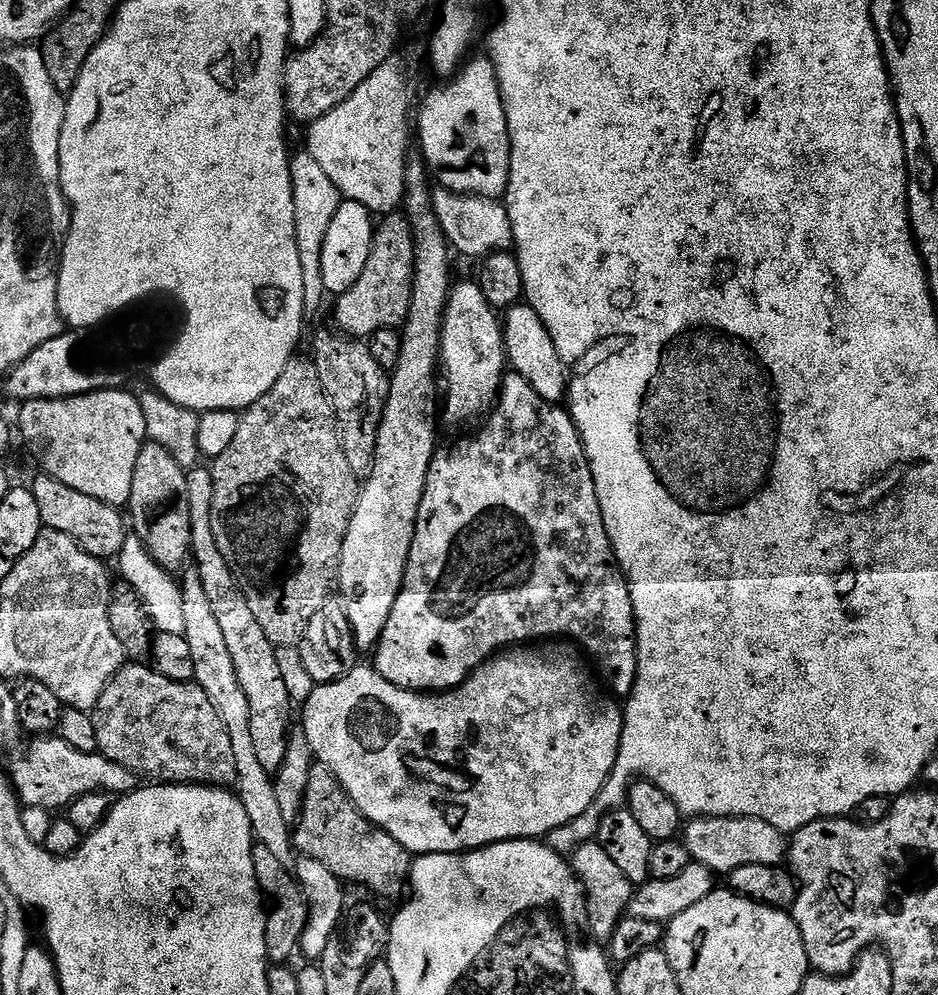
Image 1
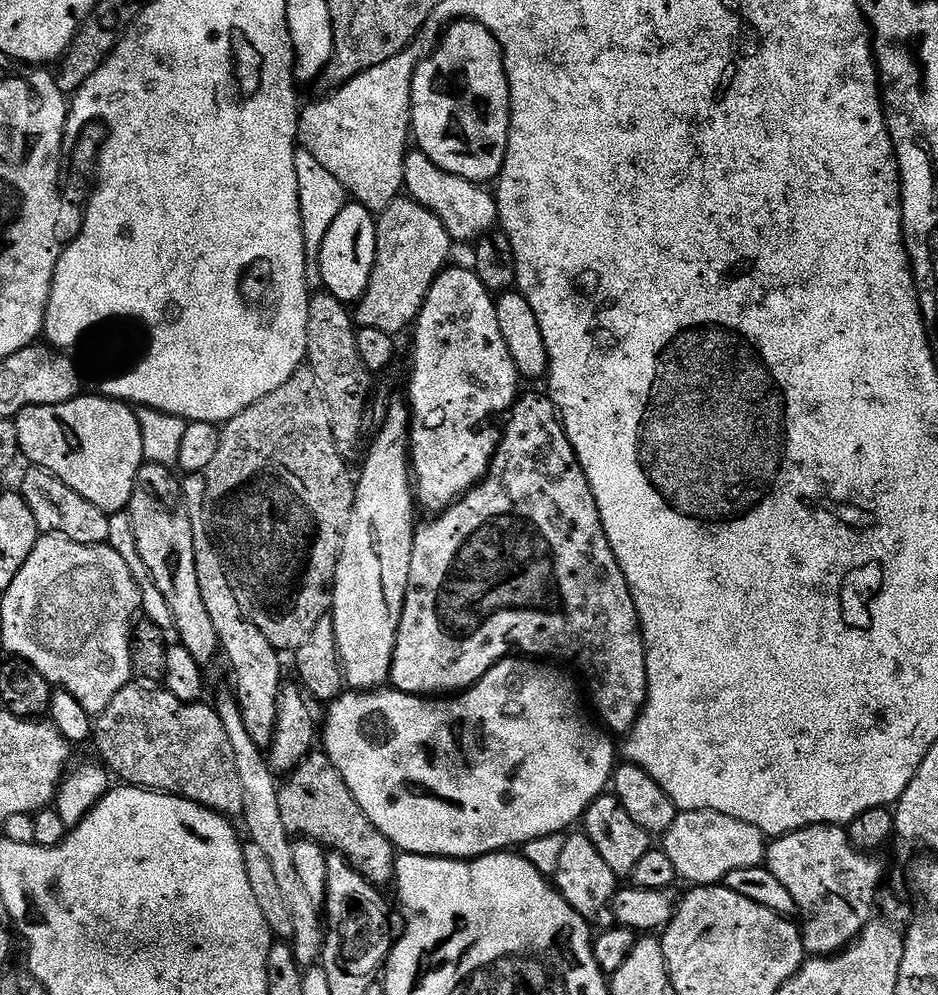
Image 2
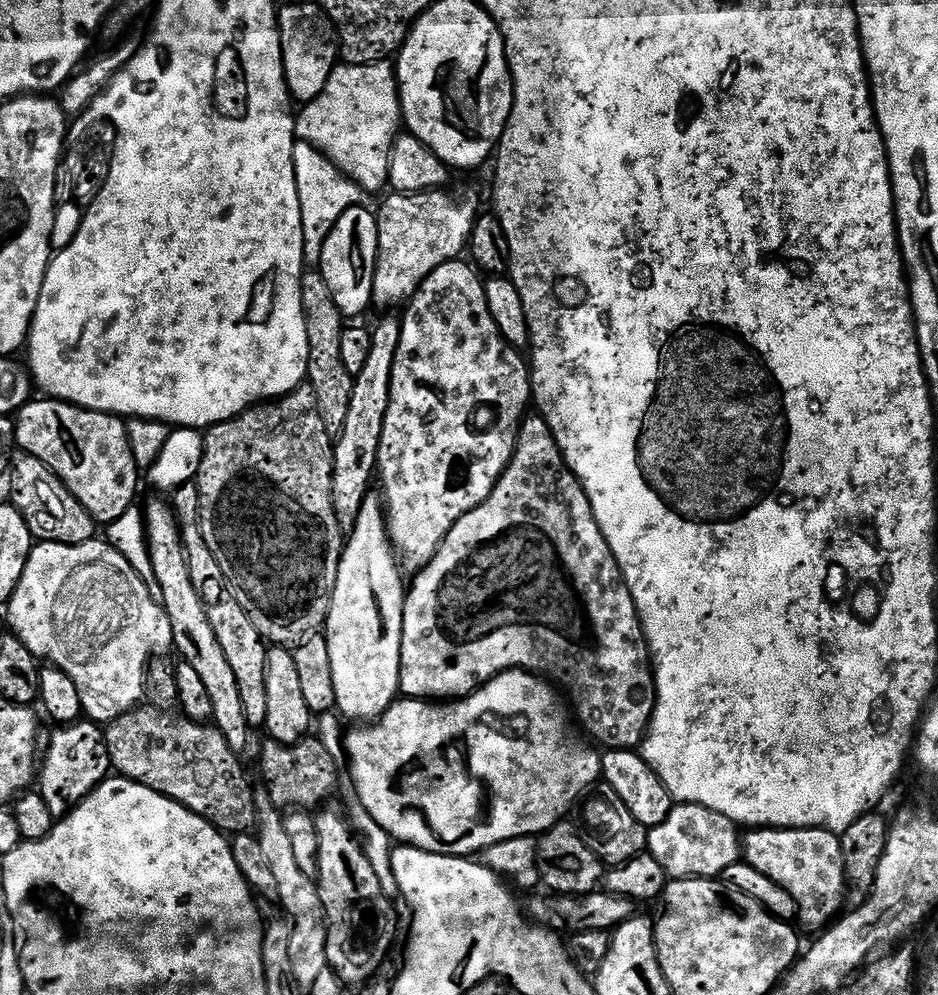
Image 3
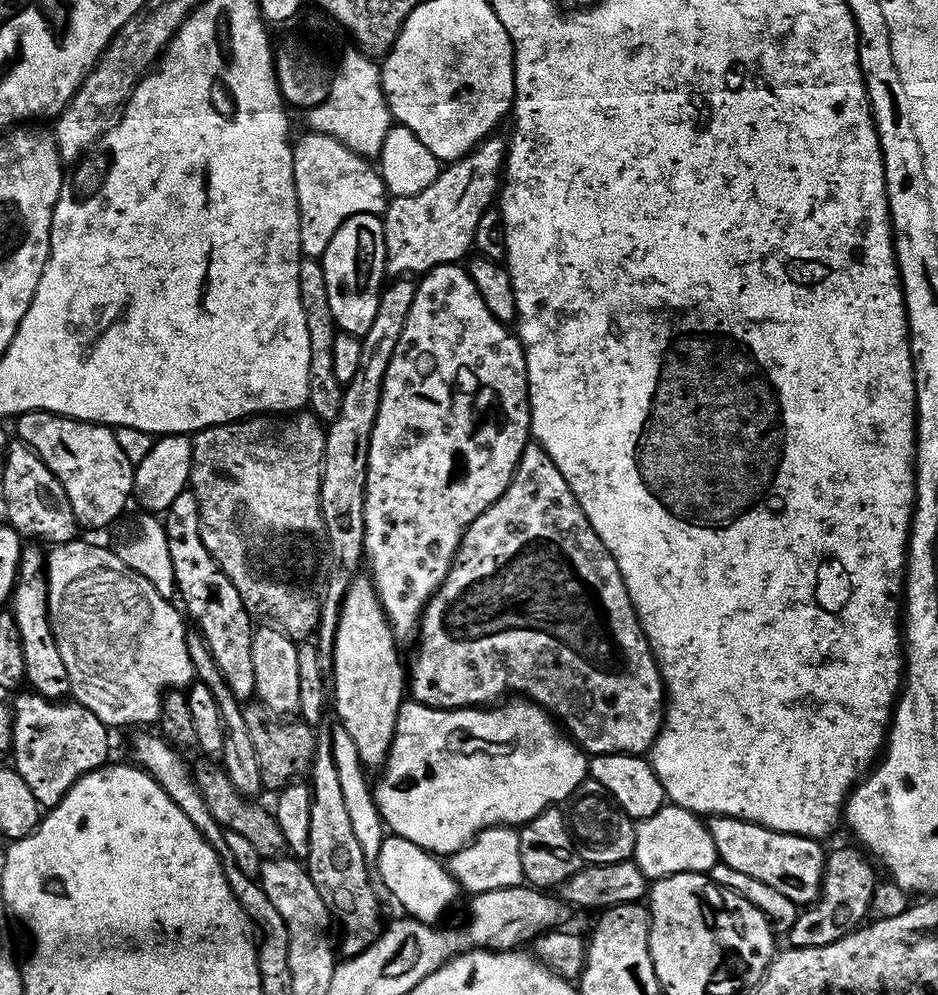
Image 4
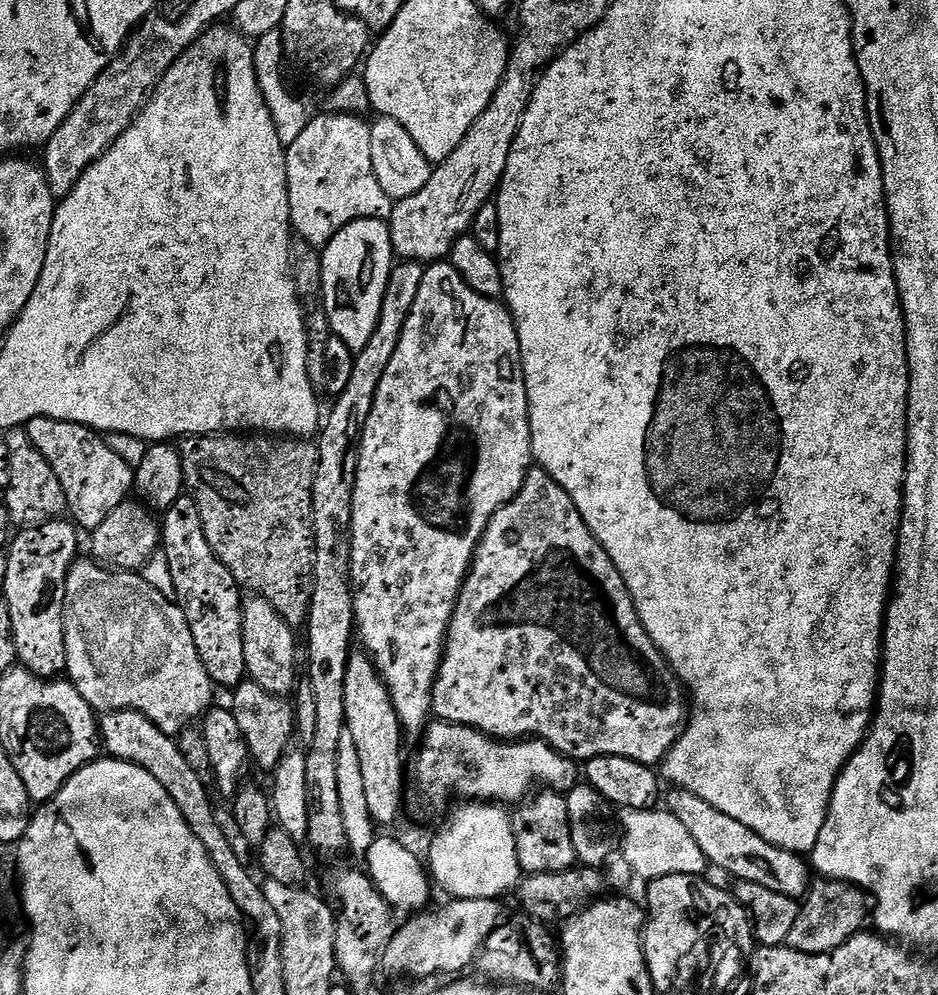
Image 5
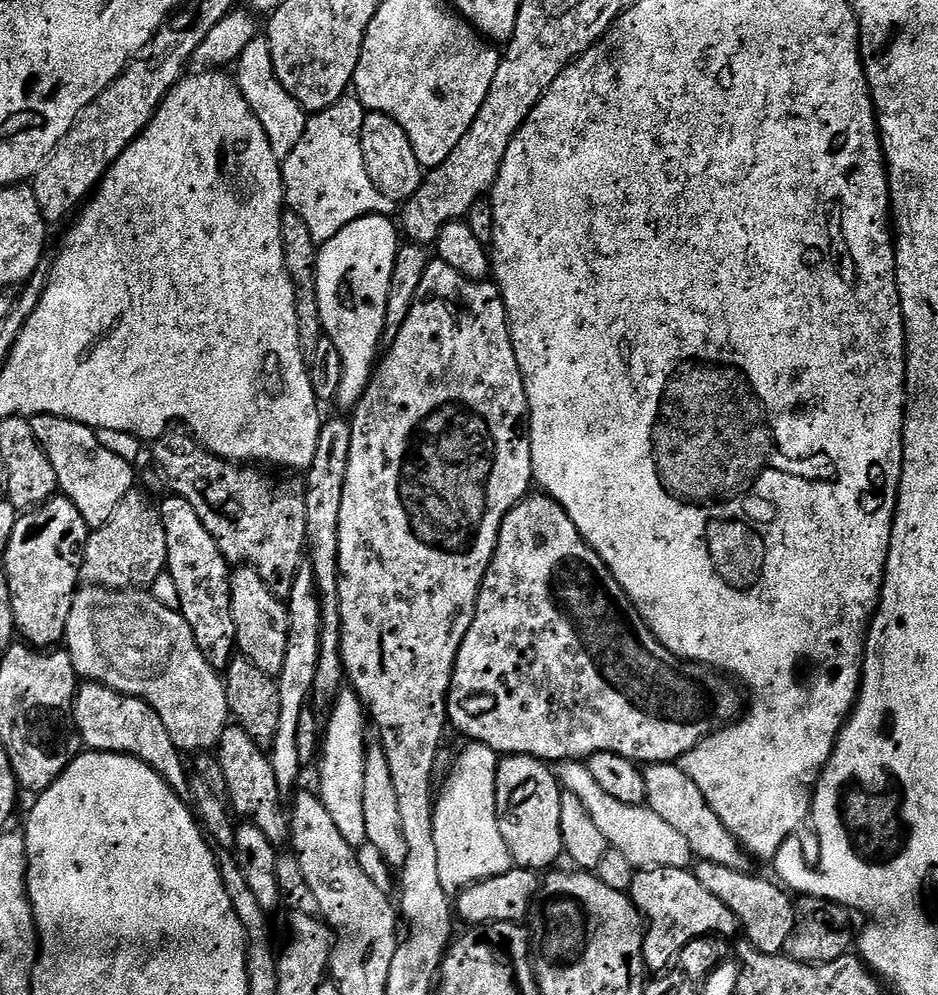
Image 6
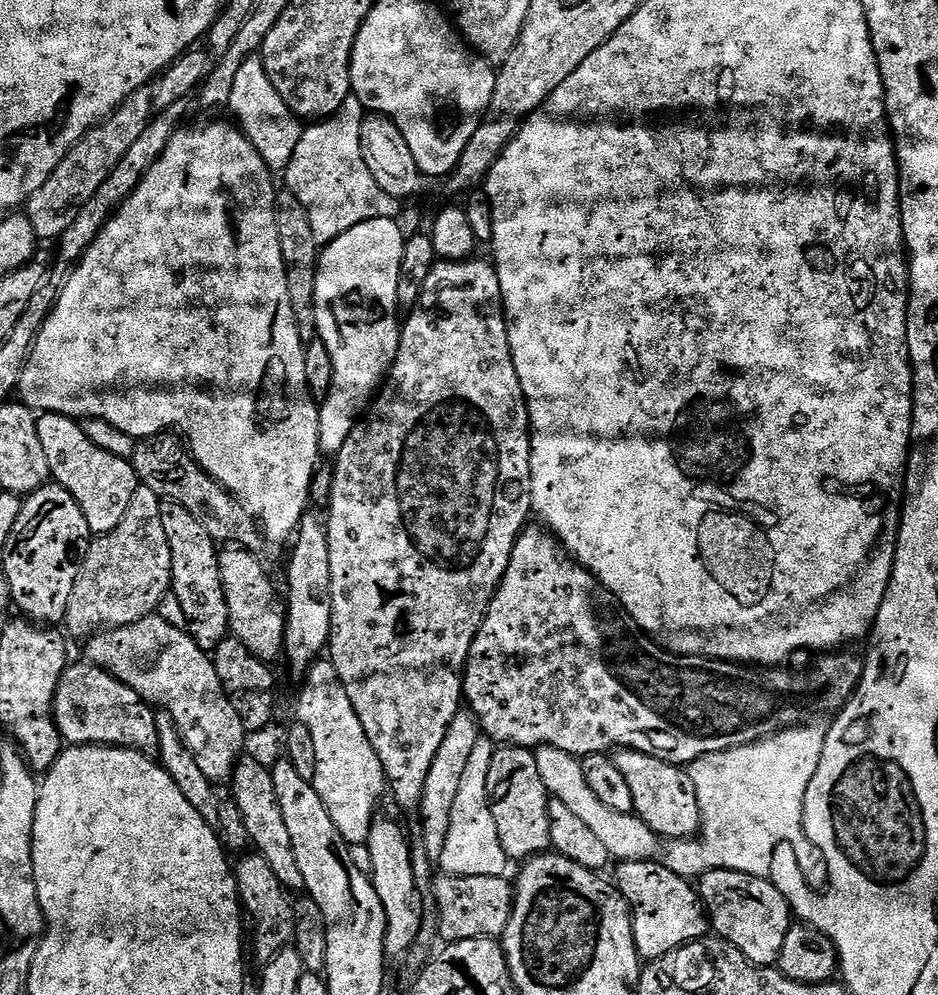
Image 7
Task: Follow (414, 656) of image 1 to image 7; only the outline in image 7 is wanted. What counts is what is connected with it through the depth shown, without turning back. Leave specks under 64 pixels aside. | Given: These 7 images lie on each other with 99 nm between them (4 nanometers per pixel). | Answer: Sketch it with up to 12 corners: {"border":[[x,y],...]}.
{"border":[[525,527],[464,664],[500,746],[681,766],[847,704],[661,648]]}

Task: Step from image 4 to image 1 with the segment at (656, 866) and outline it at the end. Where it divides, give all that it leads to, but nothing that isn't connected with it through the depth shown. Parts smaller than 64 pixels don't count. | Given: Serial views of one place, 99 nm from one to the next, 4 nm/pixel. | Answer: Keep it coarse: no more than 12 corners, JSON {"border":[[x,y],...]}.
{"border":[[749,816],[689,819],[682,839],[713,874],[780,866],[785,833]]}

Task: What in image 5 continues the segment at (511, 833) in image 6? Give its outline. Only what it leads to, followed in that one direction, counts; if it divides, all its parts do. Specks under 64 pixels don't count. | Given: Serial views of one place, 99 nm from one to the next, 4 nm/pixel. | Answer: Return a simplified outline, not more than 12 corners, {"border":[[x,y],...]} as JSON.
{"border":[[537,791],[511,813],[524,874],[577,863],[568,801]]}

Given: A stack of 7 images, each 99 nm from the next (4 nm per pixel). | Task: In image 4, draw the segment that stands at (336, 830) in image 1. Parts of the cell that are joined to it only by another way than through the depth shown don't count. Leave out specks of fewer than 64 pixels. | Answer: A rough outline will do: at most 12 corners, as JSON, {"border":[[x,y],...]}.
{"border":[[244,708],[262,782],[279,794],[309,775],[317,729]]}

